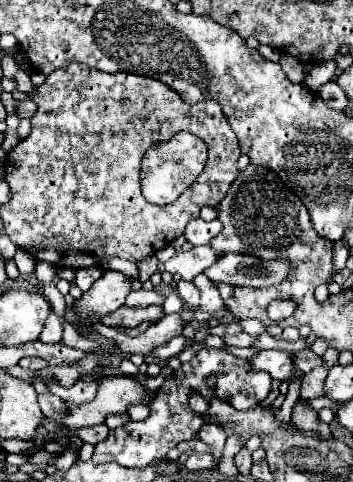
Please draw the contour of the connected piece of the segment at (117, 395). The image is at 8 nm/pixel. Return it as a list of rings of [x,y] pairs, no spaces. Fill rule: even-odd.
[[[115,375],[115,377],[103,377],[101,379],[101,385],[99,385],[99,391],[97,391],[97,397],[91,401],[91,403],[83,403],[83,405],[71,405],[71,403],[65,403],[69,407],[69,413],[55,421],[55,419],[49,419],[45,417],[39,425],[39,431],[37,435],[43,437],[47,433],[55,433],[57,429],[61,427],[67,427],[67,429],[79,429],[79,427],[89,427],[89,425],[99,425],[105,421],[105,417],[109,413],[125,413],[129,405],[133,403],[145,403],[149,405],[151,399],[155,397],[155,393],[149,393],[139,381],[135,381],[133,377],[125,377],[125,375]]]

